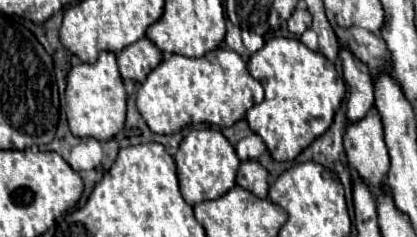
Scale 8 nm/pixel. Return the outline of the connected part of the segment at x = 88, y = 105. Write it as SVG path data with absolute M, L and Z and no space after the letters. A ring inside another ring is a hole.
M101 51L95 63L79 63L67 77L67 121L75 137L95 137L107 141L115 137L125 123L125 87L117 69L115 53Z

